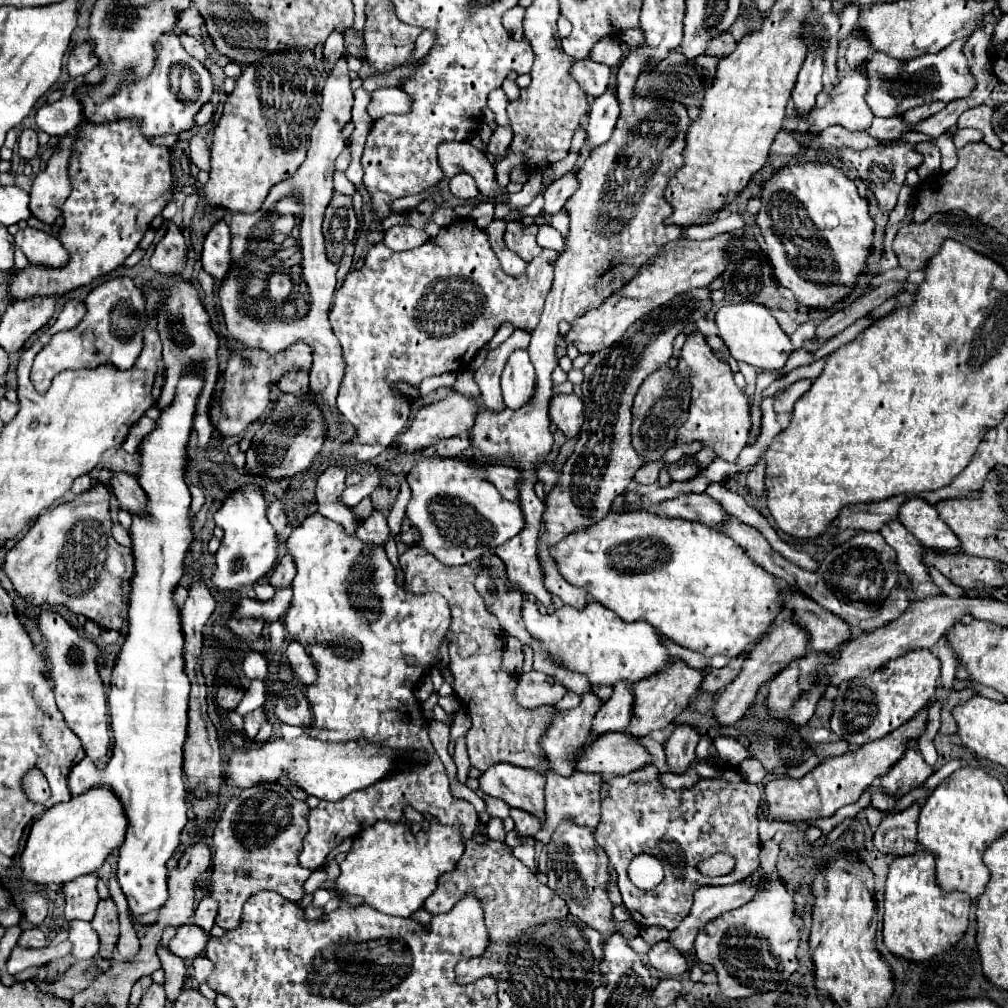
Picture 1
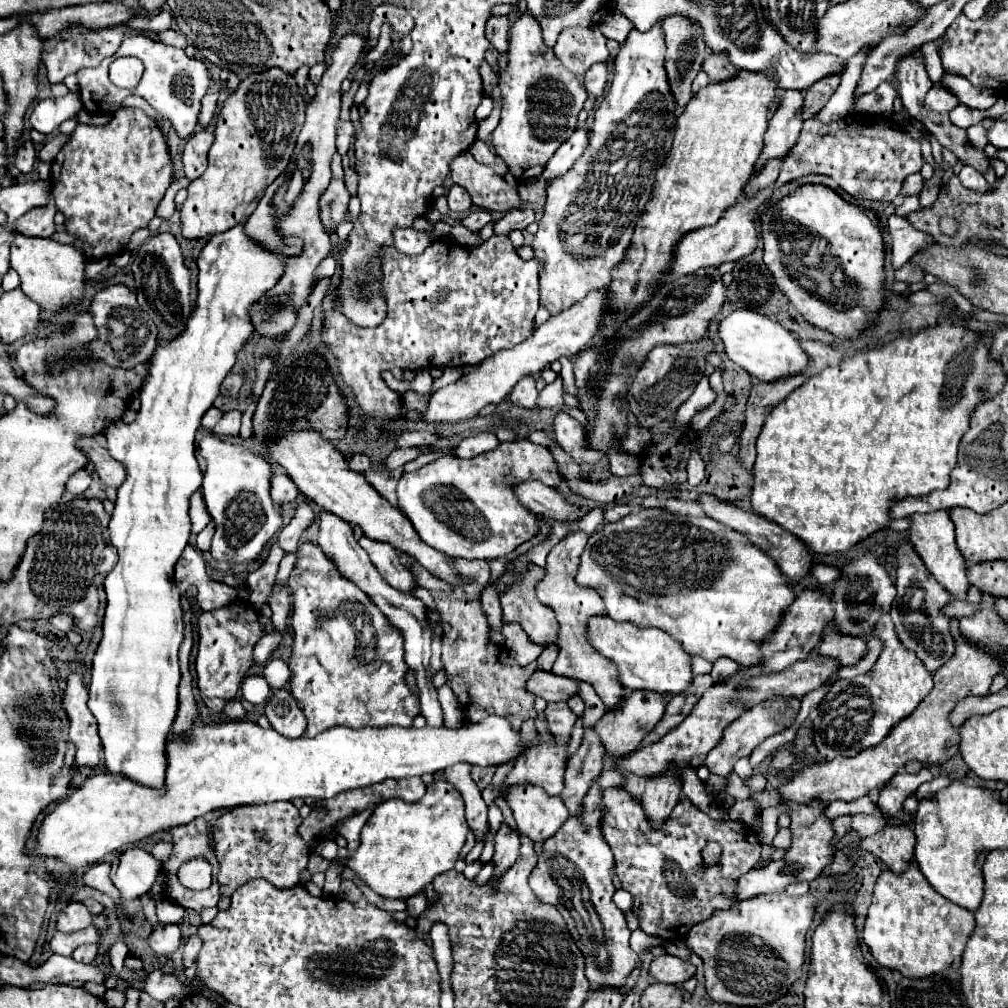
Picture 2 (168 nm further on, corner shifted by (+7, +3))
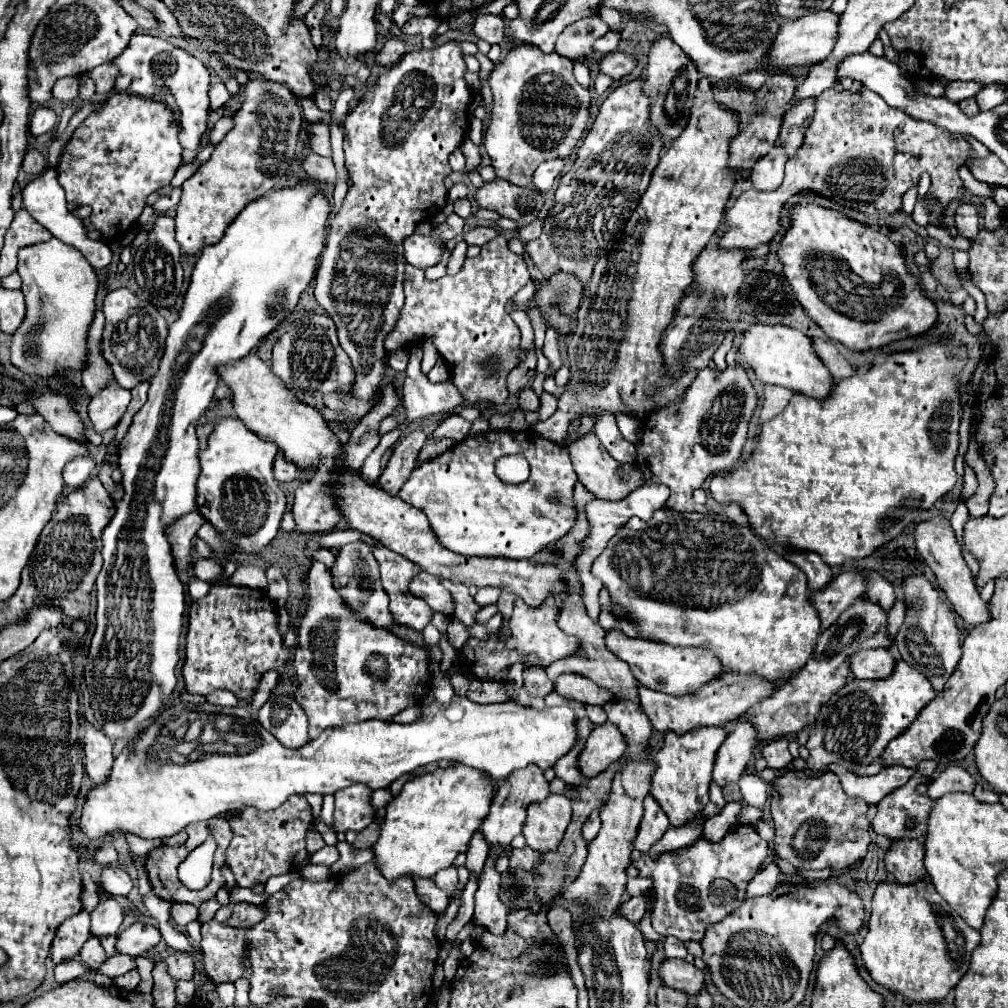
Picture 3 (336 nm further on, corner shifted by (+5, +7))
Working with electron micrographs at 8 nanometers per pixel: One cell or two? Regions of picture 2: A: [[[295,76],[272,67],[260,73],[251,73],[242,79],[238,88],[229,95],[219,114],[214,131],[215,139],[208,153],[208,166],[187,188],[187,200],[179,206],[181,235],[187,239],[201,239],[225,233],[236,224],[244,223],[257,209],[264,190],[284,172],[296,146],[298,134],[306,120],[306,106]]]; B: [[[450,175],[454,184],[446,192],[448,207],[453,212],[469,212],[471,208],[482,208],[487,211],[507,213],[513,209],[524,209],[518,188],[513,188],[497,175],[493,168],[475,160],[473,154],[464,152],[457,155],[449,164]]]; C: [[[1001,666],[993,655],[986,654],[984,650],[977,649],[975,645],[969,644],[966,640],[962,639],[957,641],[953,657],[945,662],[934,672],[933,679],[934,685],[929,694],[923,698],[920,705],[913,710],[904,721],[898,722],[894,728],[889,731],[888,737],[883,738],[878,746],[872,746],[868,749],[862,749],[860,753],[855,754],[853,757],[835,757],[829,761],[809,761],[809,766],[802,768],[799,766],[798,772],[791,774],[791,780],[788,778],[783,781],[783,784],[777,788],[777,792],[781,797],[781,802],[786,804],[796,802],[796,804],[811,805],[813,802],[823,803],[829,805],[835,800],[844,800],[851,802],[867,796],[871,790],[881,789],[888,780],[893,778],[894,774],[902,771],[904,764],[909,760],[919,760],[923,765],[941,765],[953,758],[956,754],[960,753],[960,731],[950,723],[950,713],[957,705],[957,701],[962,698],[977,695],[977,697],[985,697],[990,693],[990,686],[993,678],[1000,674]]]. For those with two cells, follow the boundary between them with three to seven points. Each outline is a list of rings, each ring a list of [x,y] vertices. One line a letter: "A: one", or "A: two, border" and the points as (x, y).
A: one
B: two, border (454, 184), (460, 185), (467, 192), (473, 206)
C: one

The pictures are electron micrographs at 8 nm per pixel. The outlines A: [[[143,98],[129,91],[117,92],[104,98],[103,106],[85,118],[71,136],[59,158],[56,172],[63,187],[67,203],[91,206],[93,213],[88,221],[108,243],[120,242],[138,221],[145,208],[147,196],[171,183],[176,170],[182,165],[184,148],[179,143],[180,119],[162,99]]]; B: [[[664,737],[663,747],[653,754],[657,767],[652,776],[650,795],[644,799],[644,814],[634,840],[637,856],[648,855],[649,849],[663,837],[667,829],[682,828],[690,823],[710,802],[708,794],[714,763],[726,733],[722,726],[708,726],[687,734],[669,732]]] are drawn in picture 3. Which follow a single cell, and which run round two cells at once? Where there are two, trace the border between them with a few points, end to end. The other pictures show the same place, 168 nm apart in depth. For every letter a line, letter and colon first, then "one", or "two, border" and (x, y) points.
A: one
B: two, border (651, 794), (668, 818), (670, 826)

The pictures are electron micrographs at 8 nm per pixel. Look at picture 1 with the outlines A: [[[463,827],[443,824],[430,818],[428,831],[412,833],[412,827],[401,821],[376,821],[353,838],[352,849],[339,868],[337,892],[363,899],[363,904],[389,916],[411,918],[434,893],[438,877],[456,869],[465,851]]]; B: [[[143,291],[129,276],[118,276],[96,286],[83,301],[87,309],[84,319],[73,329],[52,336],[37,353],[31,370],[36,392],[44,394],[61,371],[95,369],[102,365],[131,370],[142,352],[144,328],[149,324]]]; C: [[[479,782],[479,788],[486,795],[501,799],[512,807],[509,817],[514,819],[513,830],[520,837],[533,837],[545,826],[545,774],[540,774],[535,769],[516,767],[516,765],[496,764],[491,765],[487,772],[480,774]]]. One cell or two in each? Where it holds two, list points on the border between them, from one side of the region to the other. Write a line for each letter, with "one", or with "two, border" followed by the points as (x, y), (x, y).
A: one
B: one
C: two, border (512, 808), (519, 808), (531, 813), (539, 821), (541, 827)

